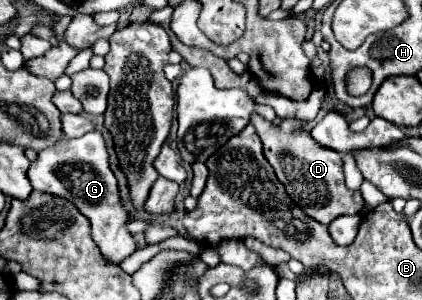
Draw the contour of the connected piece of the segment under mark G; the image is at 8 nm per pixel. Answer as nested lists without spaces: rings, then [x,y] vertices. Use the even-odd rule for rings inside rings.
[[[94,130],[86,136],[72,140],[62,138],[58,140],[58,144],[44,148],[44,152],[40,152],[36,160],[30,164],[28,180],[34,190],[50,192],[76,204],[76,208],[90,220],[92,238],[98,242],[98,248],[108,262],[118,264],[136,250],[134,238],[126,230],[128,212],[120,206],[116,178],[108,166],[108,152],[100,132]],[[72,170],[76,172],[76,178],[68,178],[68,172]]]

